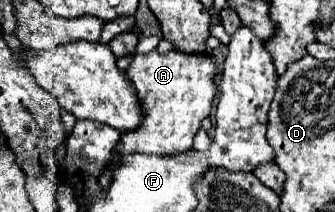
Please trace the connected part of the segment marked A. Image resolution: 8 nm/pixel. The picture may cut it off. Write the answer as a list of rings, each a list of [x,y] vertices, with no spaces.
[[[153,49],[143,57],[135,57],[135,61],[131,61],[129,69],[125,71],[125,77],[135,87],[135,93],[143,107],[143,119],[137,129],[125,131],[121,135],[121,141],[115,147],[115,155],[127,157],[145,153],[167,157],[189,151],[193,137],[201,127],[201,121],[211,113],[217,91],[215,75],[217,65],[211,55],[187,55],[179,51],[159,55]]]

